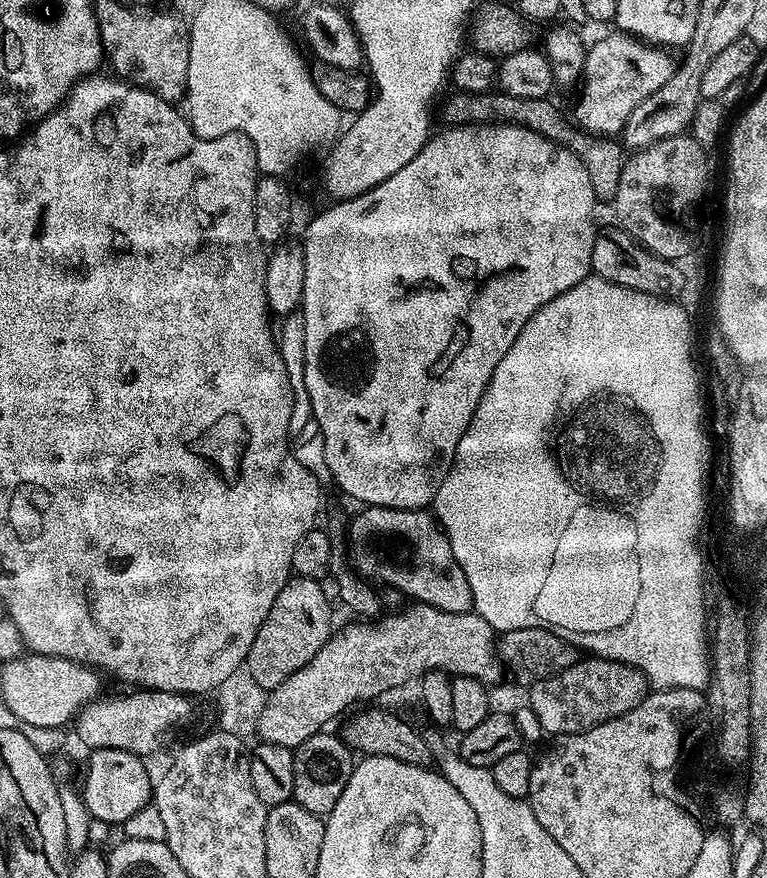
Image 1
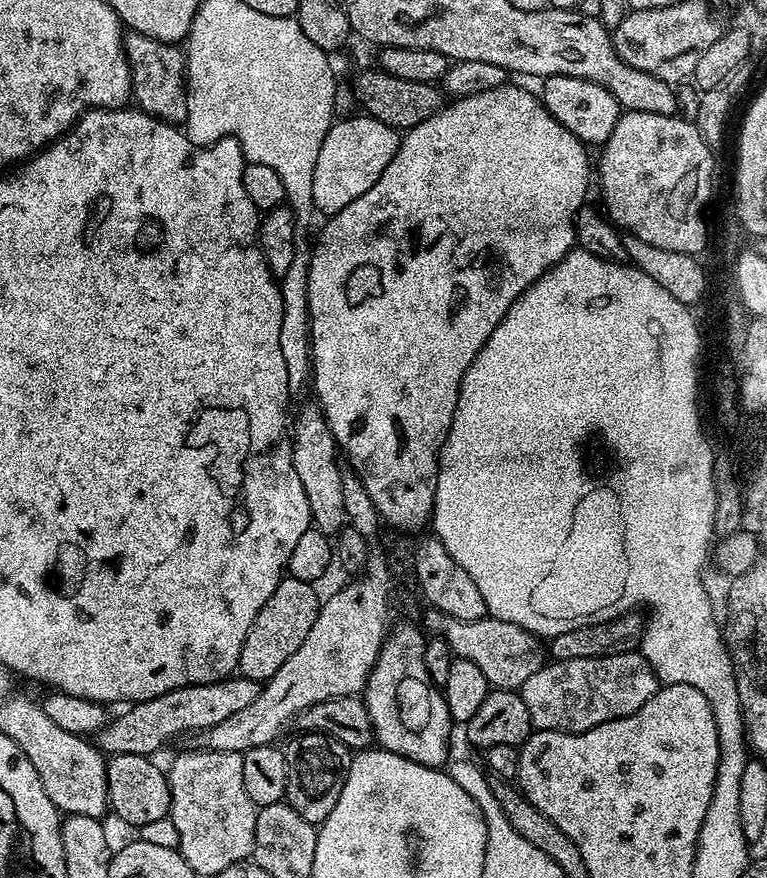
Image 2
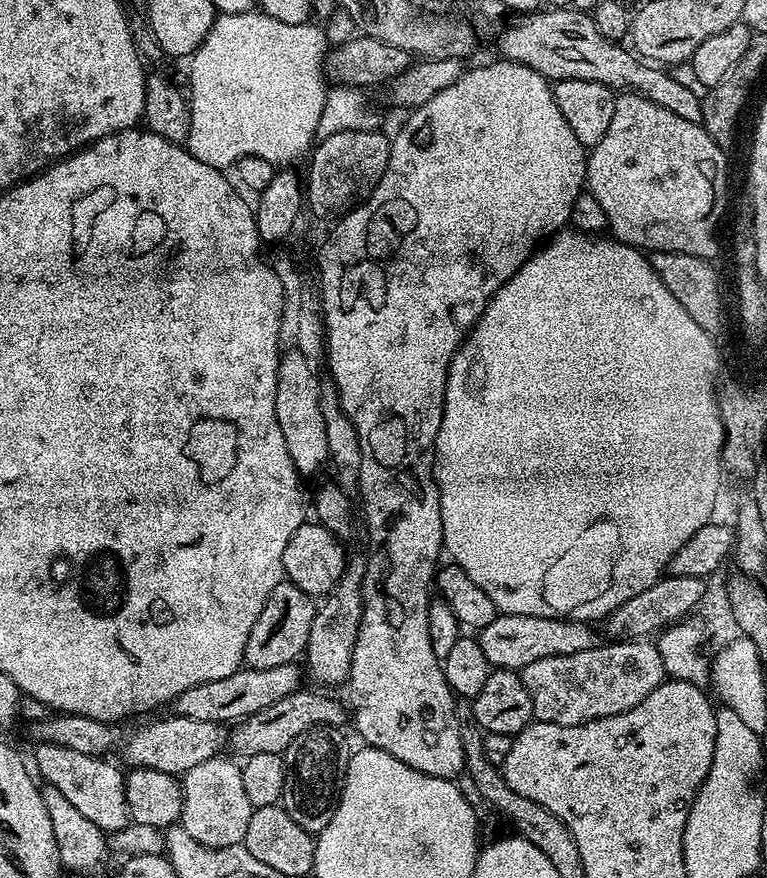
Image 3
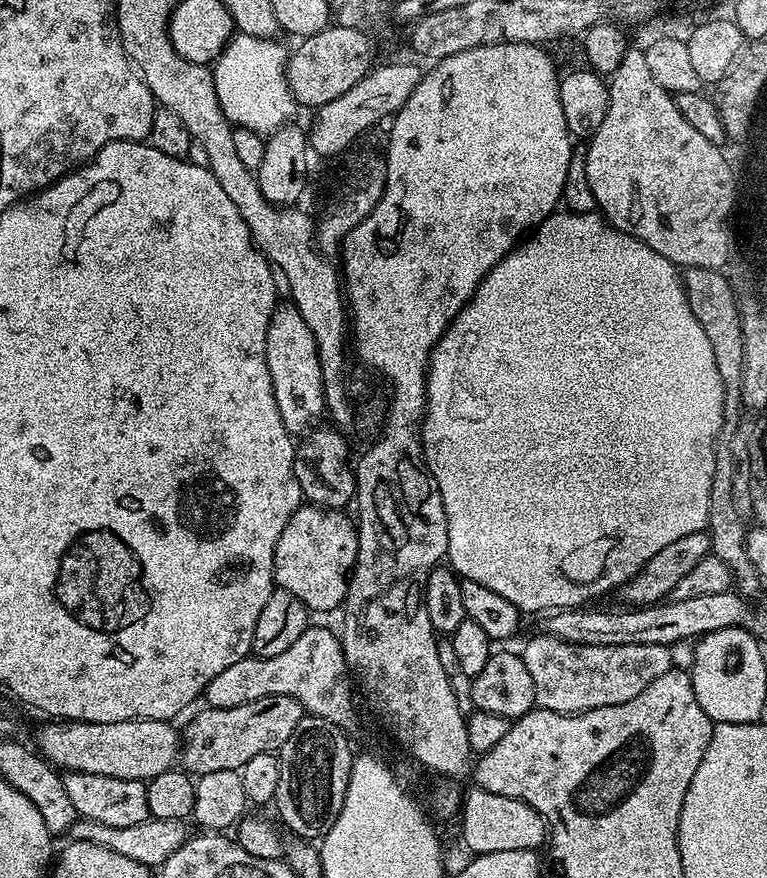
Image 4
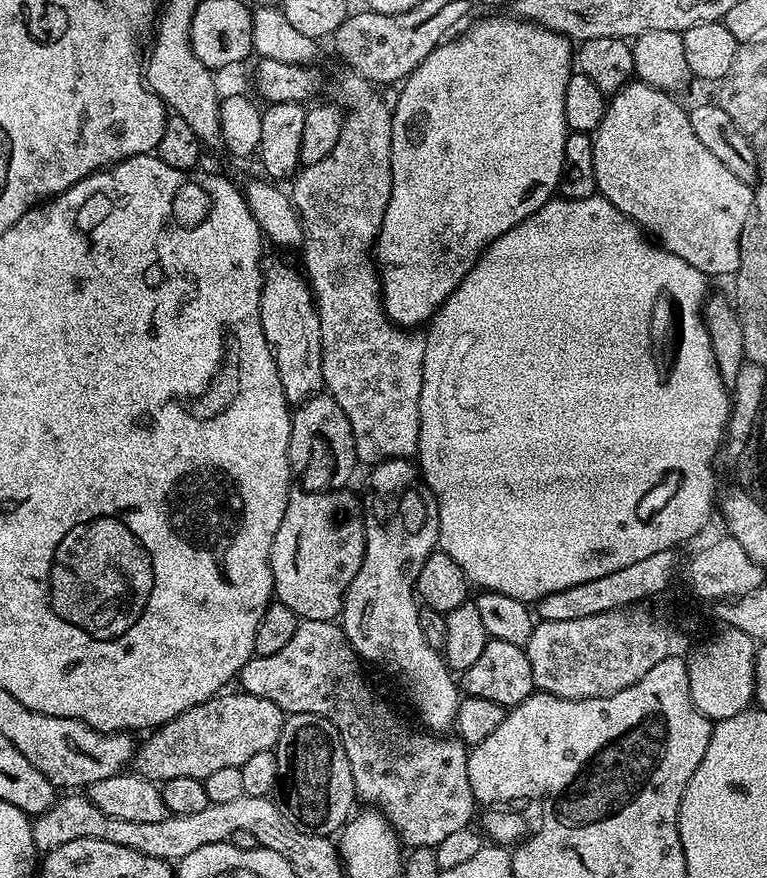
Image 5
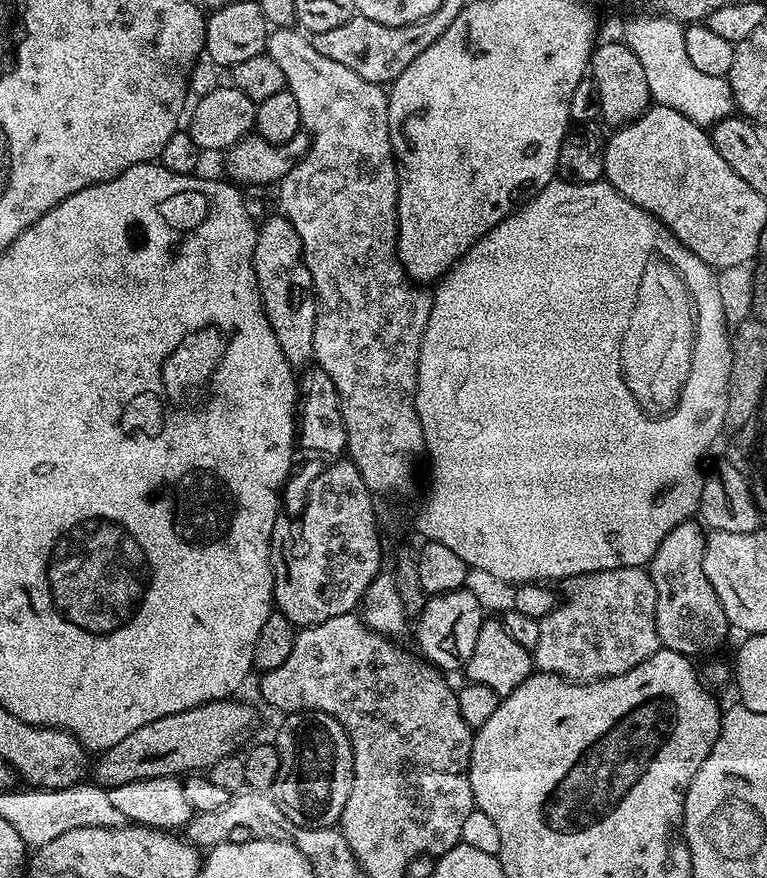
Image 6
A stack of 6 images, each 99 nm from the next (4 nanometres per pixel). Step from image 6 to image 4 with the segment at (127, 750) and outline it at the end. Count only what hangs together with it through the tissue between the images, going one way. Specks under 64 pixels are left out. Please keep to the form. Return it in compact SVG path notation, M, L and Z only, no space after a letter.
M271 696L229 708L201 707L202 710L182 728L182 764L193 777L214 774L214 770L239 770L250 758L267 752L279 753L306 715L298 701L289 696Z

